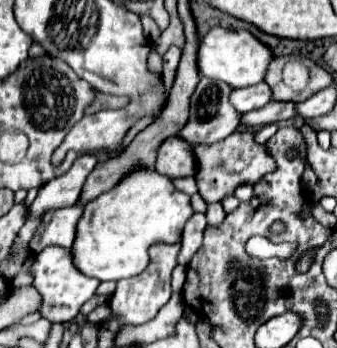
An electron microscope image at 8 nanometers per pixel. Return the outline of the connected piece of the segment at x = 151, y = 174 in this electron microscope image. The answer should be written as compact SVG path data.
M137 169L115 189L83 207L71 247L75 267L83 275L99 281L119 281L139 275L149 265L147 249L161 241L175 243L191 213L191 197L177 191L169 177L157 171Z

